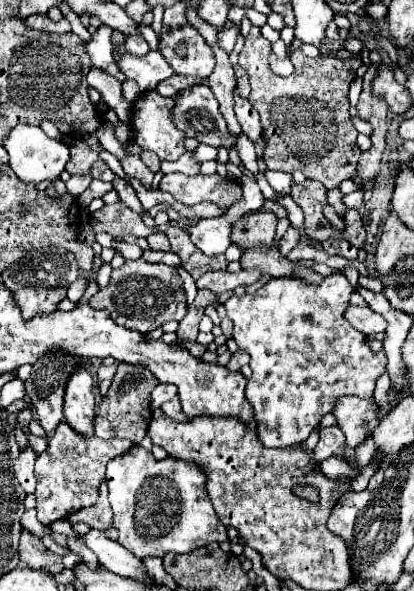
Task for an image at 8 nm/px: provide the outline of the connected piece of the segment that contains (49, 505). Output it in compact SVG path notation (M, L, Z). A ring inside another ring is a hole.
M60 423L50 445L36 459L36 511L38 521L50 525L54 521L66 519L72 513L90 507L98 499L98 487L106 475L106 463L132 447L130 439L100 439L100 437L80 437L68 423Z

